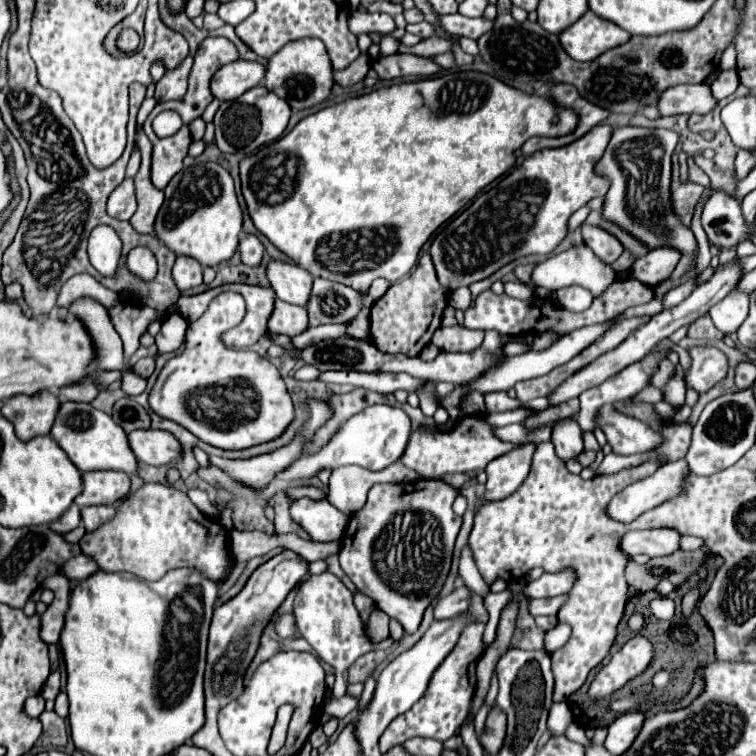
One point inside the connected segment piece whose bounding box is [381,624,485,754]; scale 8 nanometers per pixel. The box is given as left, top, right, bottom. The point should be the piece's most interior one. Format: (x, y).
(441, 711)

